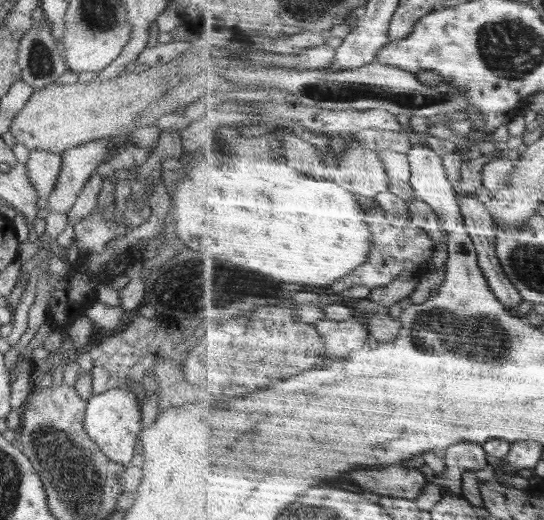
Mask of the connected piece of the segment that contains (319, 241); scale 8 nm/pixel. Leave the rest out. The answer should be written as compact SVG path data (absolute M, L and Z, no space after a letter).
M235 161L235 163L223 163L223 165L217 165L217 163L199 163L197 167L193 167L189 171L189 175L182 178L182 181L178 182L177 193L173 195L173 213L175 213L175 231L179 233L179 237L183 239L183 243L195 251L201 251L201 253L207 253L207 255L219 255L219 257L225 257L227 261L233 261L235 265L241 265L241 267L249 267L249 269L255 269L255 271L261 271L265 275L276 278L277 280L297 283L305 286L316 287L330 287L336 284L337 281L344 280L351 272L355 272L361 265L365 265L369 261L369 255L373 251L373 230L369 223L366 221L366 210L357 195L353 190L346 189L342 184L336 183L333 179L317 178L311 175L302 173L300 170L289 167L289 164L283 165L283 163L251 163L251 161Z

